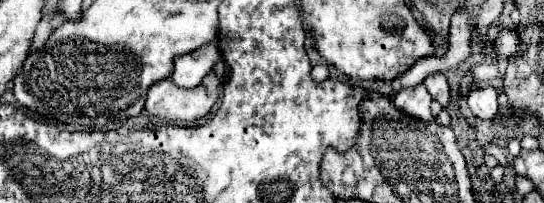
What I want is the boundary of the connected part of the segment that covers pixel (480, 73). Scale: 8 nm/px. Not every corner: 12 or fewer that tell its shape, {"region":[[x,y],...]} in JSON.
{"region":[[478,64],[476,82],[500,76],[496,64]]}

